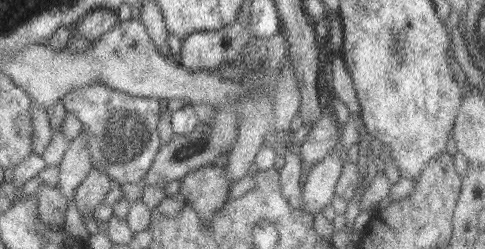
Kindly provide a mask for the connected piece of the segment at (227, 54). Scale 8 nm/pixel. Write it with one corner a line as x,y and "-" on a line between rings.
237,17
221,30
191,33
182,38
177,56
179,66
195,72
216,69
219,64
233,64
243,52
244,44
254,39
249,31
251,20
248,18
248,23
243,24

